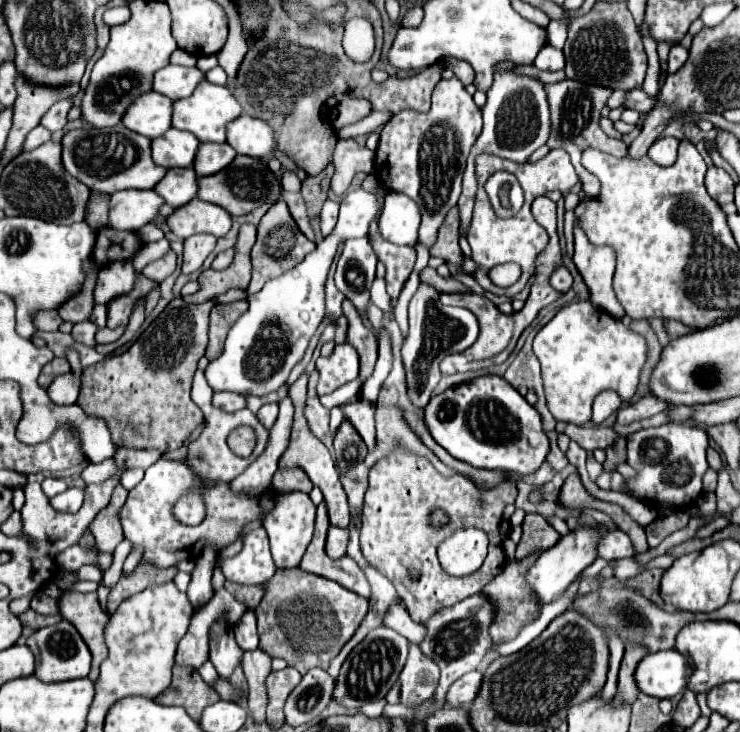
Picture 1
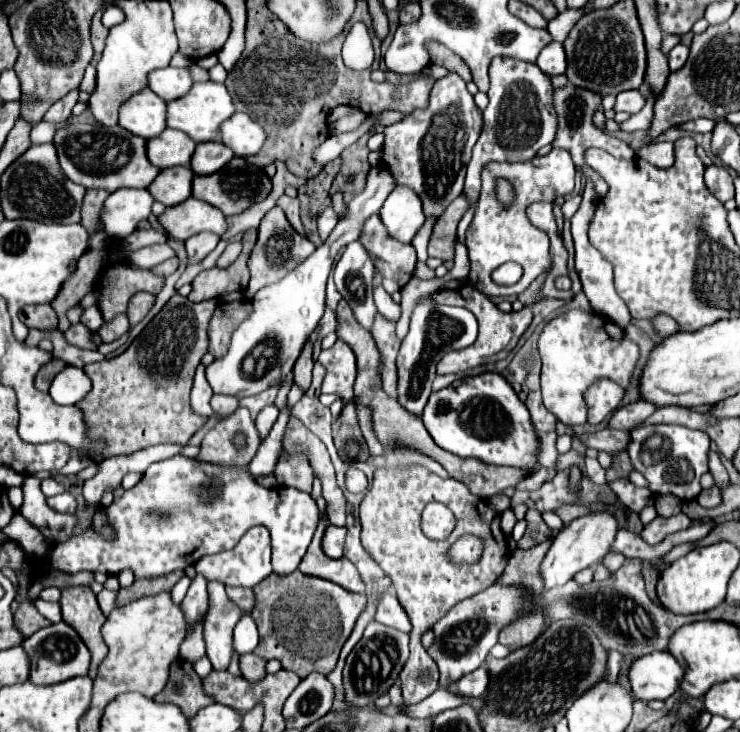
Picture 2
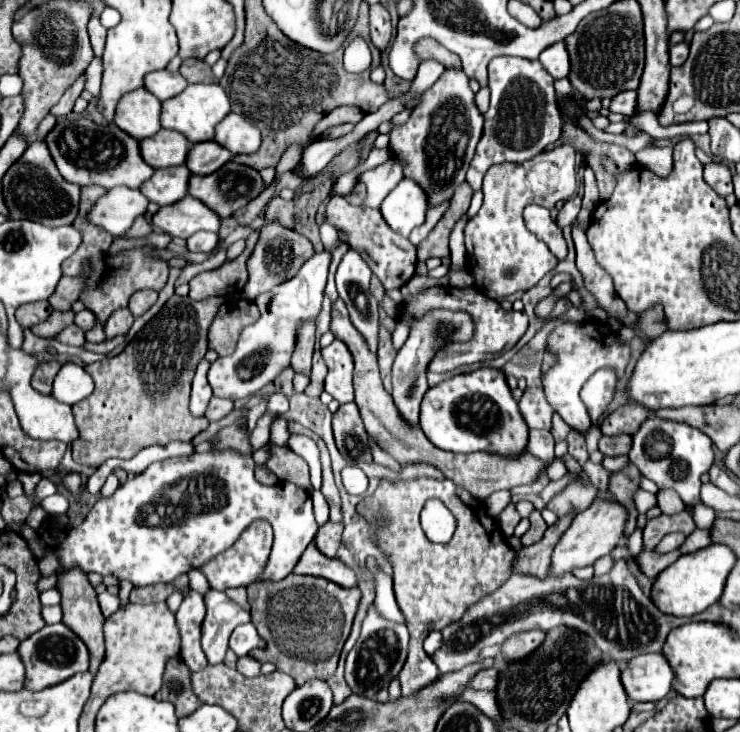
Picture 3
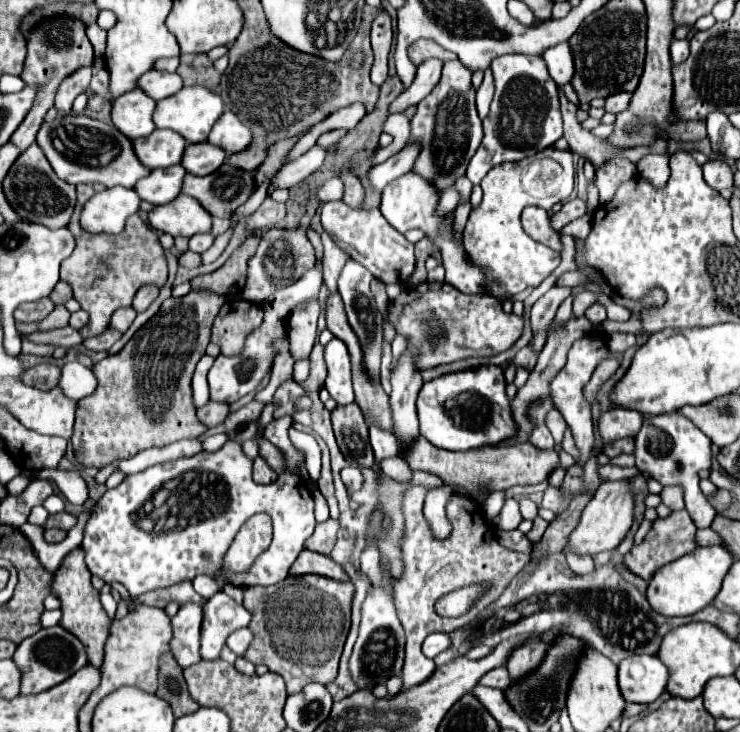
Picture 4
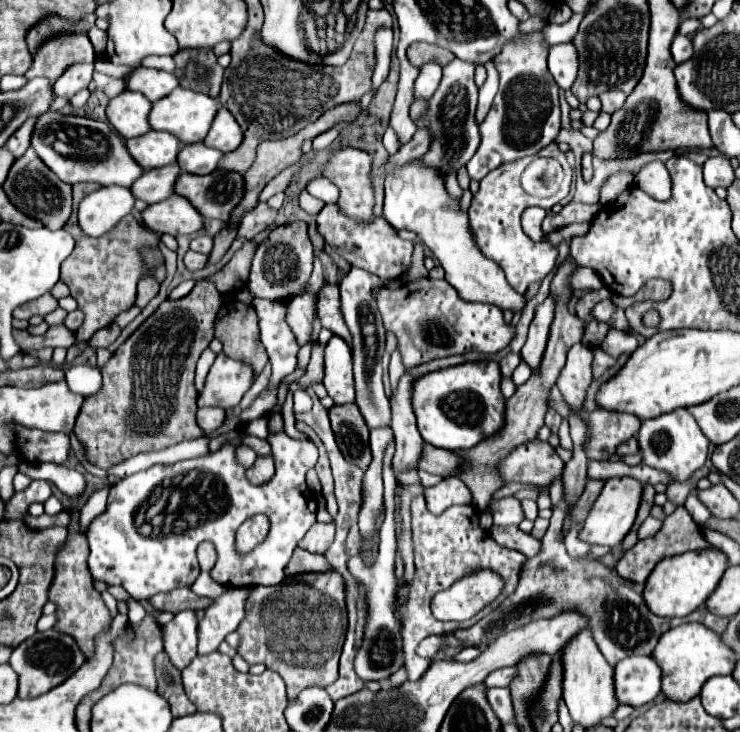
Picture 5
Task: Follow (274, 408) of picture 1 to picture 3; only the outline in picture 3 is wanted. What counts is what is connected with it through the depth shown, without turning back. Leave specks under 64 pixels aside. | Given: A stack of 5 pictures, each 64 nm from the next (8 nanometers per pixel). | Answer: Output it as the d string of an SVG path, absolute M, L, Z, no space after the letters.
M264 412L260 416L260 420L258 420L258 424L256 424L254 432L252 432L252 448L254 450L262 448L270 440L270 426L272 426L272 422L276 418L278 418L278 414L274 414L274 412Z

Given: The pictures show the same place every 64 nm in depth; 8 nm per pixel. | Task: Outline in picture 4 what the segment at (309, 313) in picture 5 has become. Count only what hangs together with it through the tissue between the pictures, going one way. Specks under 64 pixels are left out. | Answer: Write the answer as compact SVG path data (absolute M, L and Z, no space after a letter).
M318 302L308 304L304 312L294 312L288 318L288 332L290 351L295 361L309 358L312 346L316 342L316 320L318 320L320 308Z

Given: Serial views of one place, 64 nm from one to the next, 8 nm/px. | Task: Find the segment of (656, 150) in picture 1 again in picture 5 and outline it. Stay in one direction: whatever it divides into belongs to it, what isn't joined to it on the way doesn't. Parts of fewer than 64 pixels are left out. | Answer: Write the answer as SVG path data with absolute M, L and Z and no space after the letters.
M660 160L644 164L640 172L634 176L634 184L638 188L644 188L648 194L652 194L658 200L670 198L670 174L666 170L666 164Z

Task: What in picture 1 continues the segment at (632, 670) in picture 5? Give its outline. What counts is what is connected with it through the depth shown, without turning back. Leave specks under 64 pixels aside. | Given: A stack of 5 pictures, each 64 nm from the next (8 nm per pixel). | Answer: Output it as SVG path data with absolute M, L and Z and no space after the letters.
M660 650L648 654L636 668L640 692L656 698L672 698L686 690L692 676L690 660L678 650Z

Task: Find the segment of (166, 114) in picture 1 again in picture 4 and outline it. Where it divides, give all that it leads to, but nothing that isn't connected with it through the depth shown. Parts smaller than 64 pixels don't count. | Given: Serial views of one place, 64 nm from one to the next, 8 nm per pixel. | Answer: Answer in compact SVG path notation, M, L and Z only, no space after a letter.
M134 88L132 92L120 96L120 100L116 100L112 106L112 122L130 140L136 140L140 136L150 136L156 130L152 120L154 110L156 100L152 100L140 88Z

